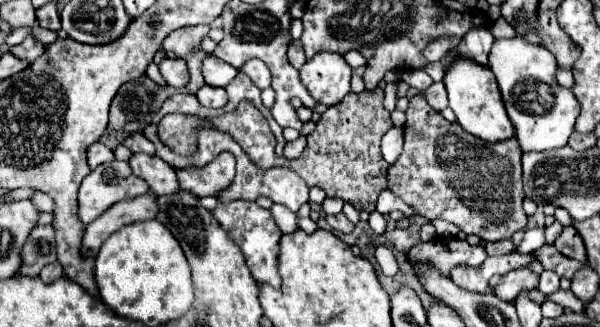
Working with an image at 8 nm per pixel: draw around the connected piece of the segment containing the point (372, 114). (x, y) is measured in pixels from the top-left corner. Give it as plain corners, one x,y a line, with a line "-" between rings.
383,89
349,93
341,103
321,113
315,131
307,135
307,147
299,159
279,159
279,165
293,169
309,187
321,187
327,197
339,197
357,211
375,211
377,197
387,189
387,163
381,157
379,141
393,127
389,111
383,107

